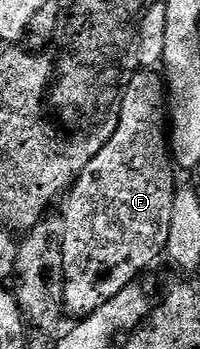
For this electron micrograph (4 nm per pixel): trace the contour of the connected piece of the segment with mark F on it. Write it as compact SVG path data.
M140 70L136 74L136 78L131 84L130 95L127 95L126 109L122 111L119 125L113 134L113 138L109 138L109 142L97 153L93 158L93 162L89 162L89 166L85 166L85 170L79 174L79 179L75 181L67 198L69 200L67 202L67 212L65 211L67 222L67 229L65 230L65 278L67 279L65 302L67 303L68 313L72 317L86 318L101 306L105 306L105 302L109 302L117 294L121 294L121 290L125 290L129 285L136 283L140 279L138 276L159 255L162 257L166 253L167 243L169 242L169 230L173 222L173 206L175 205L175 194L177 191L177 183L175 184L177 168L173 163L169 147L169 97L167 95L167 85L164 77L158 71L156 72L155 70Z

